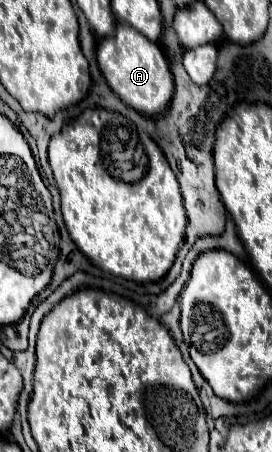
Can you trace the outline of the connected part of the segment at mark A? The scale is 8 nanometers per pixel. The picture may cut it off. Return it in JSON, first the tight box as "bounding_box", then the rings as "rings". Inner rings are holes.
{"bounding_box":[97,23,173,117],"rings":[[[117,23],[115,35],[99,41],[97,61],[109,87],[125,105],[133,107],[135,111],[147,117],[157,117],[167,111],[173,97],[173,75],[157,43],[151,43],[137,29]]]}

